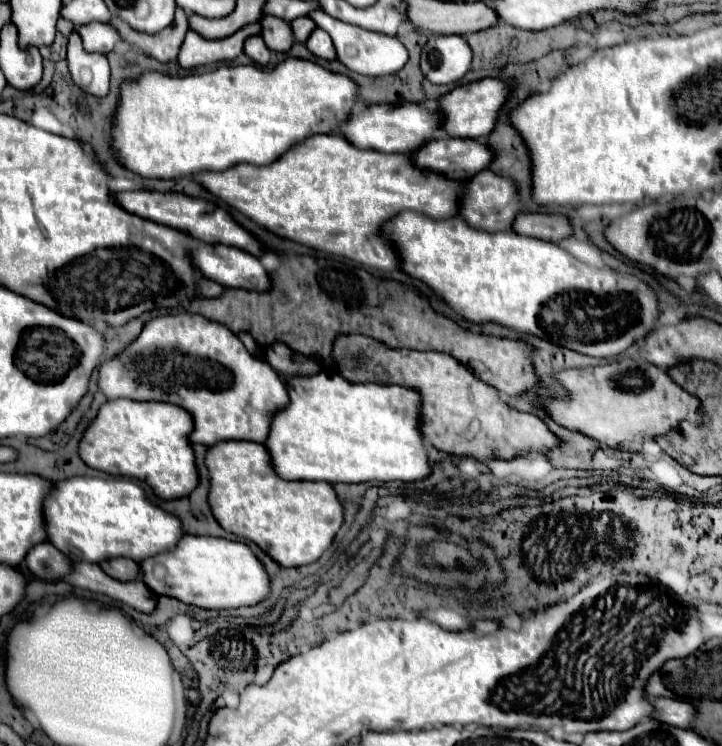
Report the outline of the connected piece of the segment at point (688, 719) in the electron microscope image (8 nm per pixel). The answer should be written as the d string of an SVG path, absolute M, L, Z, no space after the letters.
M654 699L654 717L678 727L692 727L692 717L696 717L696 709L692 705L684 705L684 701L672 699Z

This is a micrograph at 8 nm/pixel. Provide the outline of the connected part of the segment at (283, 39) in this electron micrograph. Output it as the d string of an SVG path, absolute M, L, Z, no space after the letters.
M262 17L262 39L272 51L288 51L294 43L290 23L278 17Z

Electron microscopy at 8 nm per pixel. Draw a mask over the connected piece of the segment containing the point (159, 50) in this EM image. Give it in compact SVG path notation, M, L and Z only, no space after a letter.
M178 7L176 9L176 17L172 21L172 25L168 25L166 29L162 29L160 33L140 33L134 31L132 27L128 27L122 19L112 19L110 25L120 33L122 41L142 49L148 57L154 57L162 63L172 61L178 57L180 45L184 41L184 35L188 31L188 21L186 21L186 13Z

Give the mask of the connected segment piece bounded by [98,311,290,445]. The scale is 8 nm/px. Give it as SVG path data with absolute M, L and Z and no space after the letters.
M188 311L162 313L150 319L144 325L140 337L118 359L108 361L100 367L98 385L110 401L126 397L134 401L168 401L184 407L194 415L194 433L190 437L192 443L204 445L216 445L230 439L256 443L266 441L272 417L290 401L280 375L276 375L276 371L266 361L256 359L232 329L228 329L224 323L210 321Z

